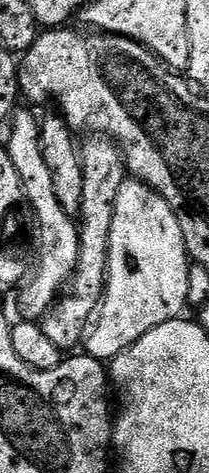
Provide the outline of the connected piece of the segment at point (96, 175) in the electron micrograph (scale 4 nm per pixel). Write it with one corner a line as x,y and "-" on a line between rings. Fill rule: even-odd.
94,134
91,137
91,140
87,144
83,143
80,148
84,168
84,194
80,219
77,221
80,254
76,270
69,281
68,294
52,305
40,320
46,337
64,354
73,353
77,349
74,347
77,344
79,347
85,341
87,331
102,306
106,293
106,271
110,257
108,246
112,234
114,203
120,186
128,179
124,157
117,144
109,136

